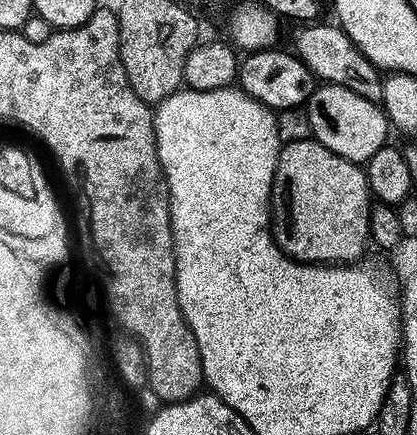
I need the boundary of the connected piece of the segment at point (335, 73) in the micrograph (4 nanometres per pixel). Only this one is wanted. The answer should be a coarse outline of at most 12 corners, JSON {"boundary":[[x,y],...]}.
{"boundary":[[299,26],[315,80],[381,104],[383,76],[341,27]]}

